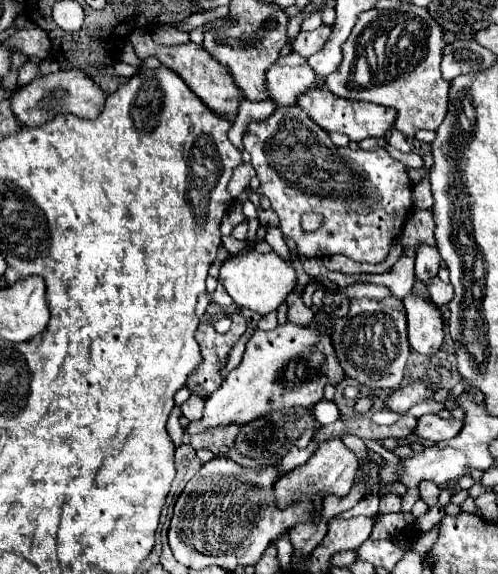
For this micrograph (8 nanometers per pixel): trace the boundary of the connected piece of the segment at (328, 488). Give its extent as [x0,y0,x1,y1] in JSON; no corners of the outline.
[273,439,357,509]

